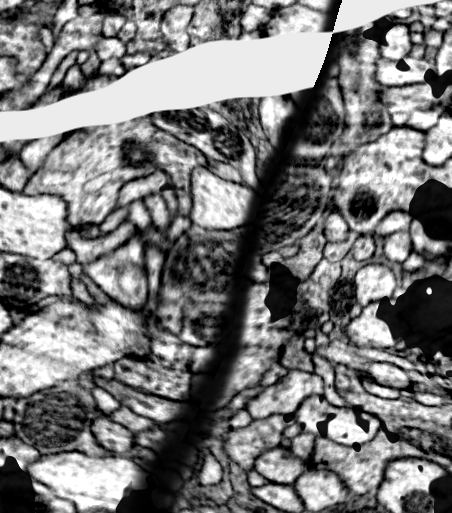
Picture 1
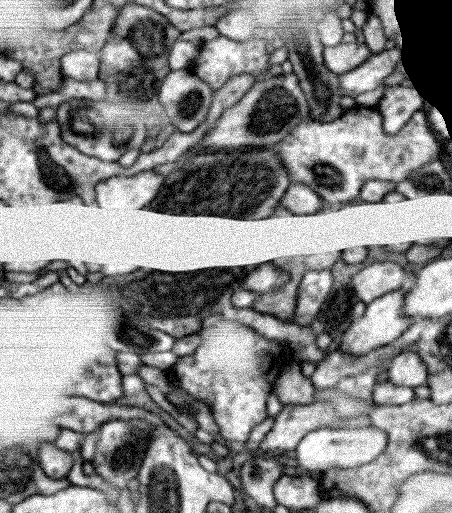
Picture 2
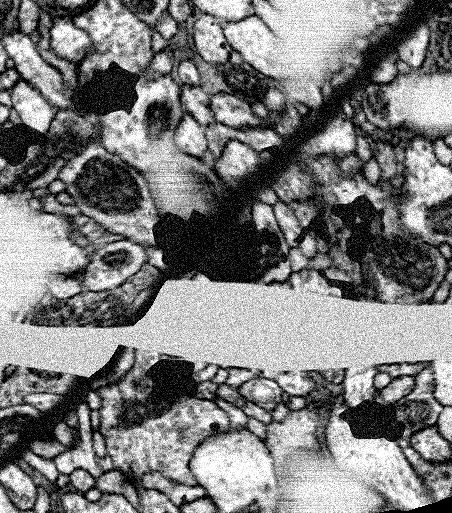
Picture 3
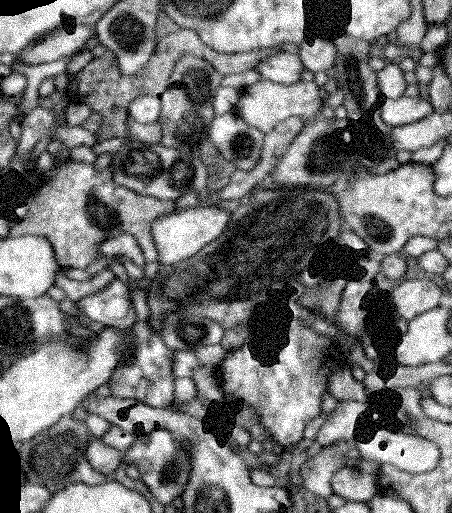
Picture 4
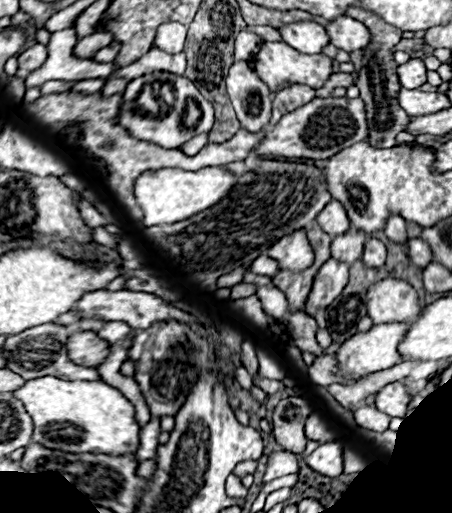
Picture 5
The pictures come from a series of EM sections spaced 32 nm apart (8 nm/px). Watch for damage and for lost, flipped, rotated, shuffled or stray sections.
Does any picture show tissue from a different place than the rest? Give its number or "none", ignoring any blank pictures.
none

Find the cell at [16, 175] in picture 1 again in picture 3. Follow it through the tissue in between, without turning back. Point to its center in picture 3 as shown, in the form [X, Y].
[199, 512]

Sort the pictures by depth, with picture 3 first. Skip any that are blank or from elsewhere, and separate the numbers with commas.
3, 5, 2, 4, 1

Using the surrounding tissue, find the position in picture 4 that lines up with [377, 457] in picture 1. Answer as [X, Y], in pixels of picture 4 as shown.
[438, 490]

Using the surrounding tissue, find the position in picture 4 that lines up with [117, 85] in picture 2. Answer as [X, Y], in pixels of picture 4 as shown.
[174, 127]

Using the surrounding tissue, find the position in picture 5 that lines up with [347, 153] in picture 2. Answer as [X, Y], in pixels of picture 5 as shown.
[386, 182]

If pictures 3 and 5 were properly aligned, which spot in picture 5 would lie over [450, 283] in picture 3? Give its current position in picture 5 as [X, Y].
[136, 404]

